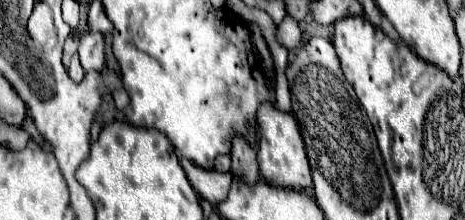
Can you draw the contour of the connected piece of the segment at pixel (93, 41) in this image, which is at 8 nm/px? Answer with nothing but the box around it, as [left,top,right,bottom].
[79,29,105,73]

